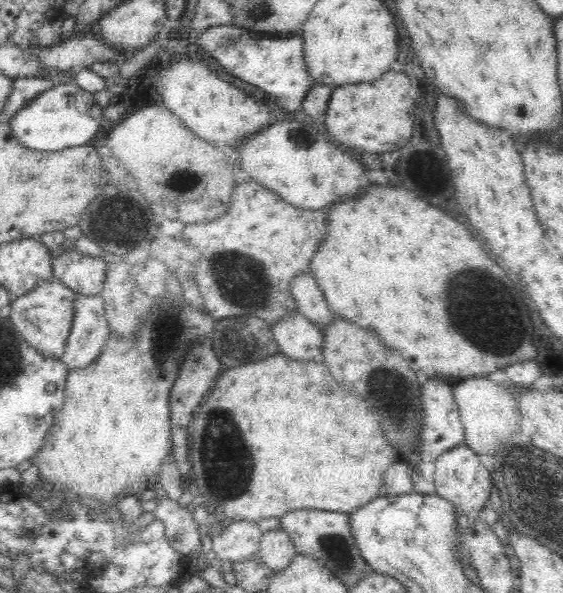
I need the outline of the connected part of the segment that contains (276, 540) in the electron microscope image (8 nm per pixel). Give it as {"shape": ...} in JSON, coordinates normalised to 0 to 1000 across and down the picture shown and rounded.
{"shape":[[[485,890],[465,899],[456,934],[483,963],[494,965],[528,936],[528,926],[504,894]]]}

